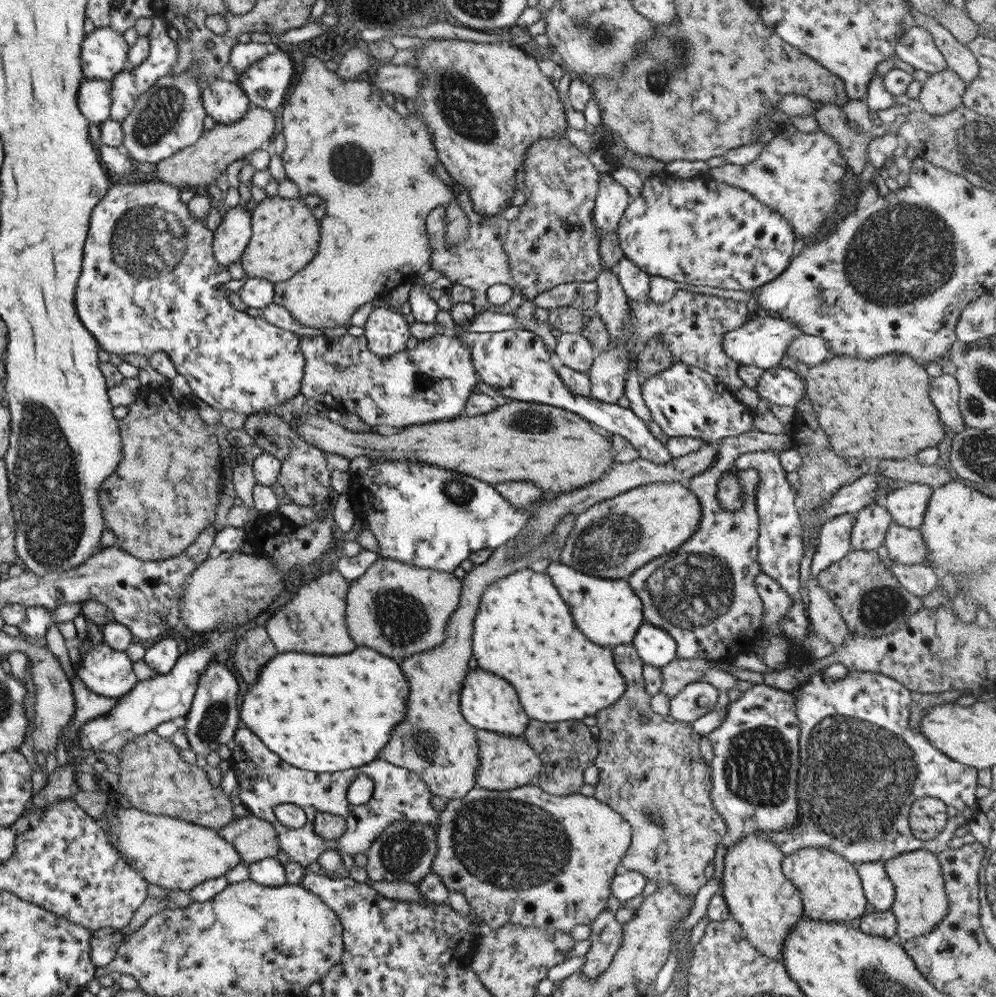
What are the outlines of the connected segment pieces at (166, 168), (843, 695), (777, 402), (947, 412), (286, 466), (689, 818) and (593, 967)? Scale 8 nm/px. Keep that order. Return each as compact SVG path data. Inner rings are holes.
M250 104L245 115L238 121L231 125L215 122L213 128L201 132L195 144L185 146L169 158L152 164L152 174L149 177L143 176L143 179L157 180L171 186L187 184L191 188L214 183L215 178L225 171L228 164L242 159L247 153L259 149L263 142L269 141L275 130L273 122L275 120L272 111Z
M848 670L843 679L834 681L825 677L822 672L813 673L809 677L807 683L791 690L795 694L793 701L793 710L799 724L798 748L799 748L799 768L797 773L797 808L798 820L797 824L791 826L786 832L774 832L773 830L766 832L766 838L770 839L775 847L778 848L782 858L796 852L797 850L807 848L826 849L834 854L840 855L846 862L854 866L863 863L883 863L891 858L896 858L898 855L909 853L915 850L925 850L930 854L937 855L943 850L946 850L947 843L954 837L955 829L967 823L979 811L977 799L975 798L975 788L977 786L977 771L978 769L965 766L964 764L953 762L946 754L937 750L931 743L927 741L921 734L918 728L909 726L909 707L914 704L915 696L902 684L899 684L895 679L883 676L873 672L861 672L861 670ZM921 797L935 797L941 799L946 806L946 826L936 839L931 841L919 841L915 839L908 830L908 811L911 803Z
M776 365L763 370L754 390L770 406L794 407L804 394L804 380L797 372Z
M941 374L937 378L930 378L929 398L938 411L941 424L956 432L955 426L963 421L957 407L958 387L953 376Z
M271 412L249 415L243 422L243 429L253 438L253 444L259 446L264 452L272 454L280 462L277 482L291 503L299 506L322 504L330 489L330 473L327 470L324 452L305 442L299 434L291 430L288 423Z
M631 643L613 646L615 668L625 681L625 690L605 710L595 714L599 734L596 739L597 756L593 764L598 768L598 782L593 798L607 805L631 828L630 846L621 858L619 870L635 871L648 882L655 881L658 888L675 886L682 896L694 899L706 879L705 866L712 861L715 845L724 840L726 827L722 817L714 810L709 798L711 792L710 766L699 754L698 743L691 737L689 723L667 722L649 706L651 695L645 692L641 676L644 666Z
M607 908L593 918L589 928L587 939L591 940L591 947L584 955L585 961L580 967L587 980L597 978L609 966L609 962L623 942L621 923L615 920L614 913Z

